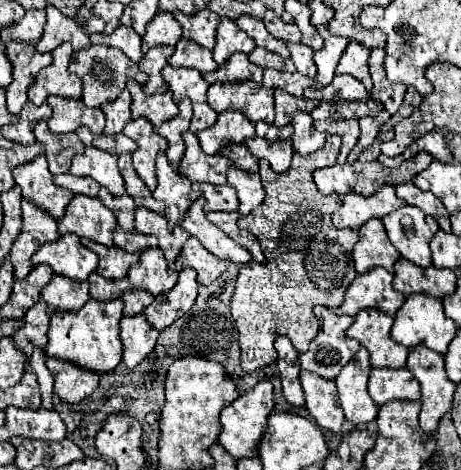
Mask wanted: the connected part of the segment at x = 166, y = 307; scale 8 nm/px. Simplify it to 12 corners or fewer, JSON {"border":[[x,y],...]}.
{"border":[[194,269],[180,273],[176,287],[146,307],[146,319],[164,331],[196,301]]}

